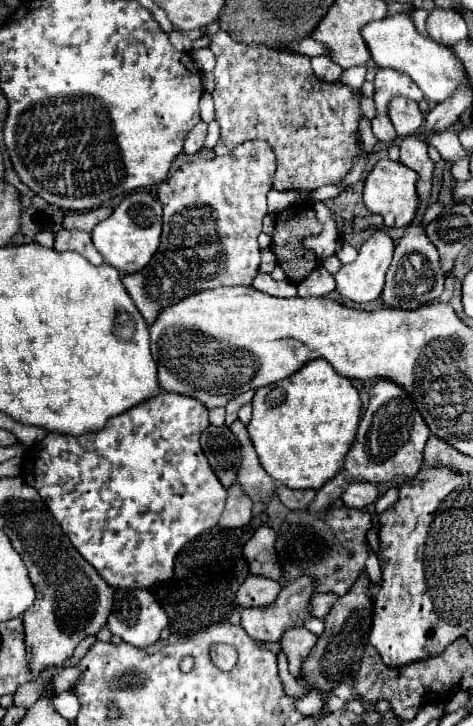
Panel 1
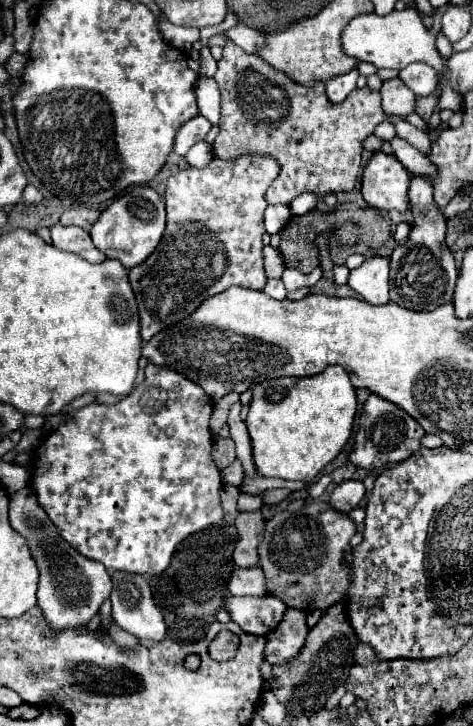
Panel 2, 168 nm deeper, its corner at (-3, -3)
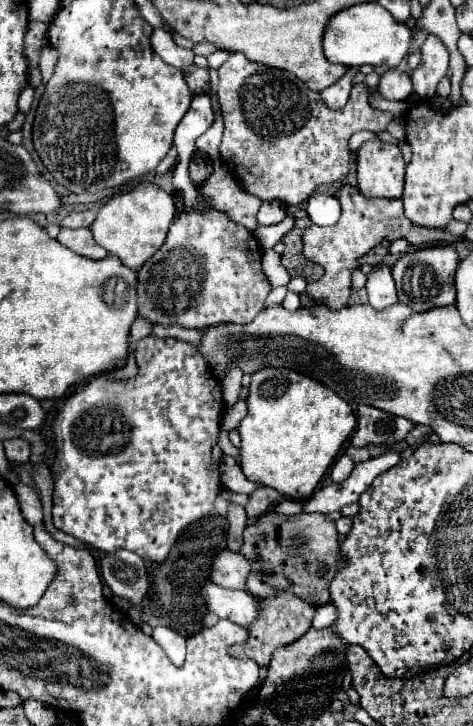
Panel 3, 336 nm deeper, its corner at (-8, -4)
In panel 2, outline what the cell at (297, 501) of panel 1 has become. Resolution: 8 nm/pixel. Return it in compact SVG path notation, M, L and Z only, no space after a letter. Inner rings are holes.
M273 489L273 491L267 491L267 493L265 493L263 503L265 503L265 505L277 505L277 503L285 501L289 495L291 495L289 489Z

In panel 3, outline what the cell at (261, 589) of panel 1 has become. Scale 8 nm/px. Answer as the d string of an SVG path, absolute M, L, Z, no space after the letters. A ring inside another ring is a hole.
M220 550L216 558L212 558L210 580L218 586L232 588L232 590L246 590L246 576L250 574L248 560L230 550Z

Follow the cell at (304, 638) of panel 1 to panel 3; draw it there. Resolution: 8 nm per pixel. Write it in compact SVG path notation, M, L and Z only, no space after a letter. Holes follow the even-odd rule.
M274 594L272 598L260 598L260 618L258 622L252 622L252 626L248 626L248 642L244 642L244 646L240 644L232 644L228 648L228 652L234 658L252 658L260 668L270 664L270 656L272 650L280 648L280 646L288 646L292 642L296 642L302 634L308 632L308 628L312 626L312 618L314 618L316 608L308 606L308 602L296 598L294 594Z

